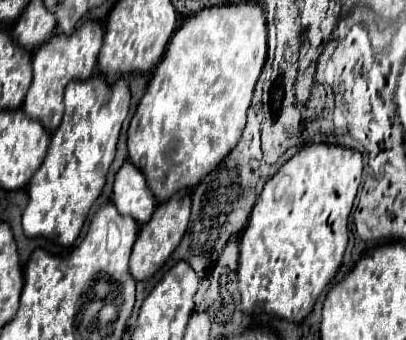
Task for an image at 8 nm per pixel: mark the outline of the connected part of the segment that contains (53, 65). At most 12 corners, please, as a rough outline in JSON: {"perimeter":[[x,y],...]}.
{"perimeter":[[84,21],[34,51],[22,109],[50,133],[68,81],[94,75],[104,27]]}

